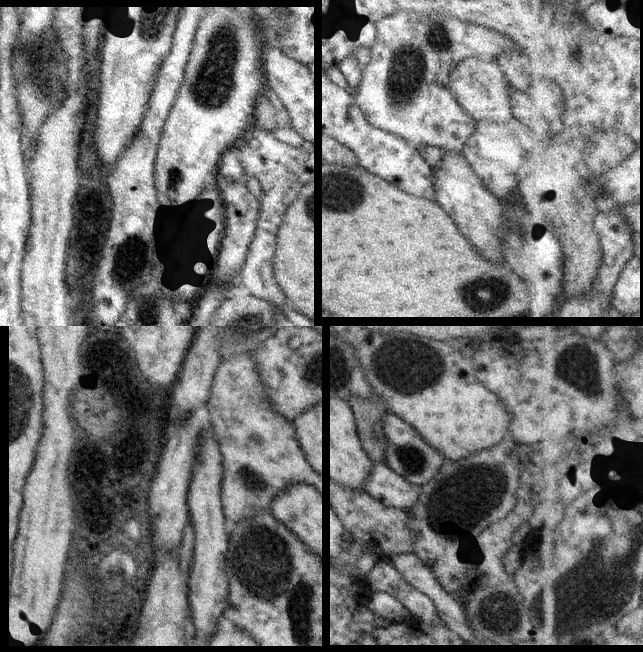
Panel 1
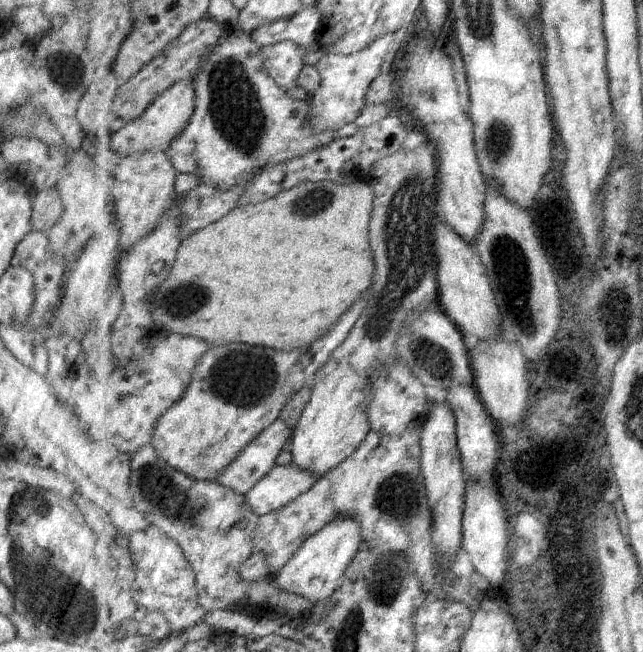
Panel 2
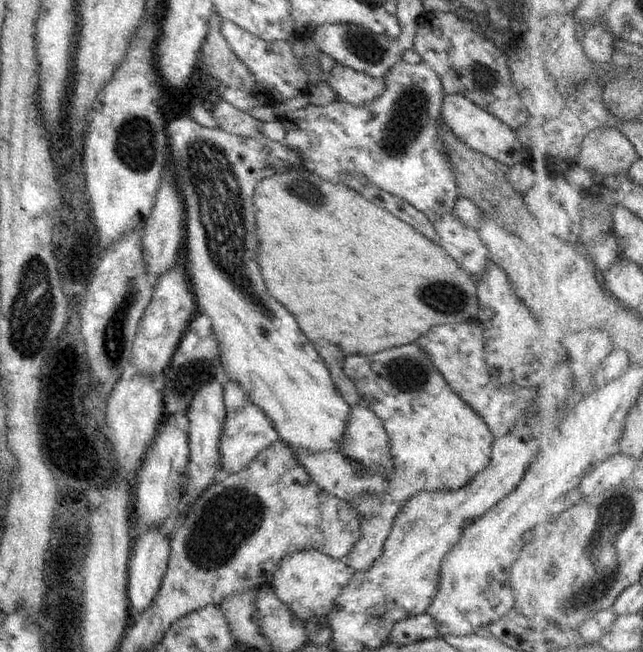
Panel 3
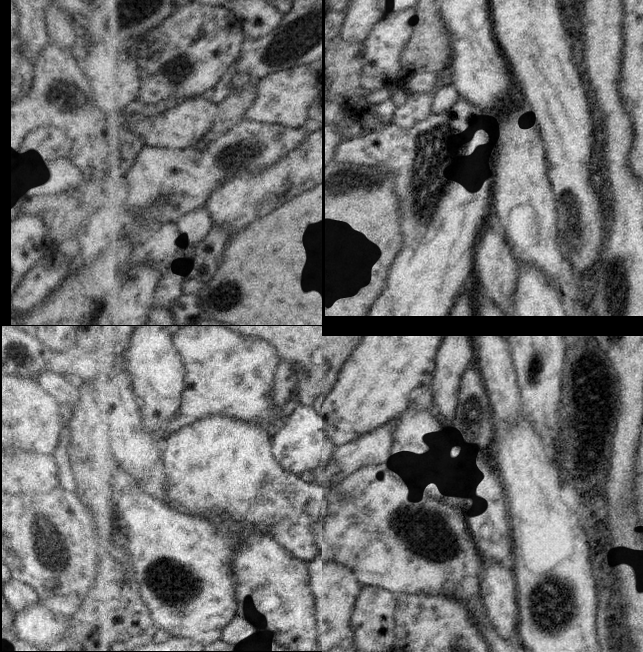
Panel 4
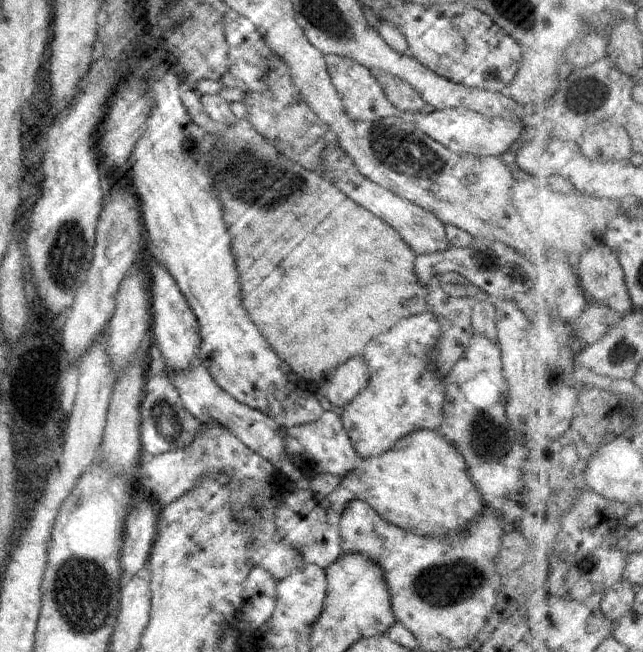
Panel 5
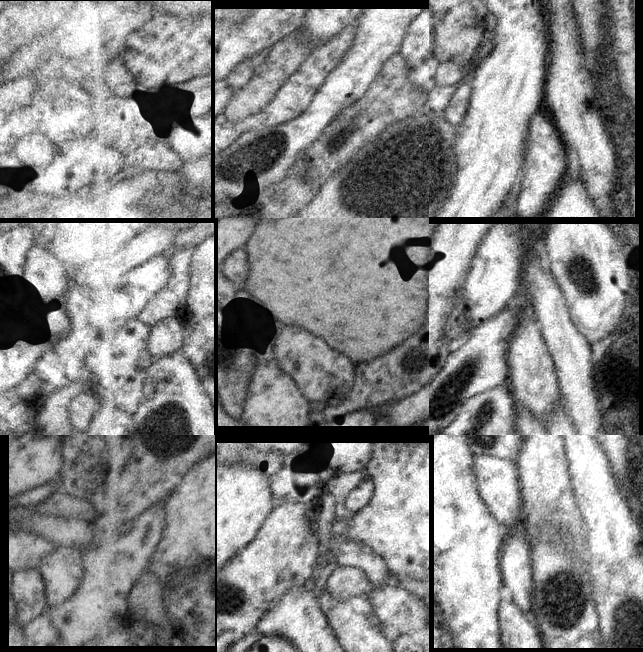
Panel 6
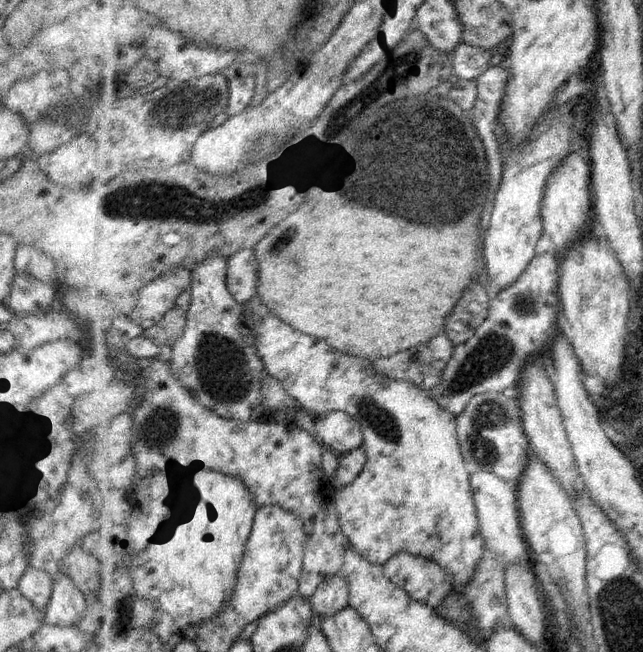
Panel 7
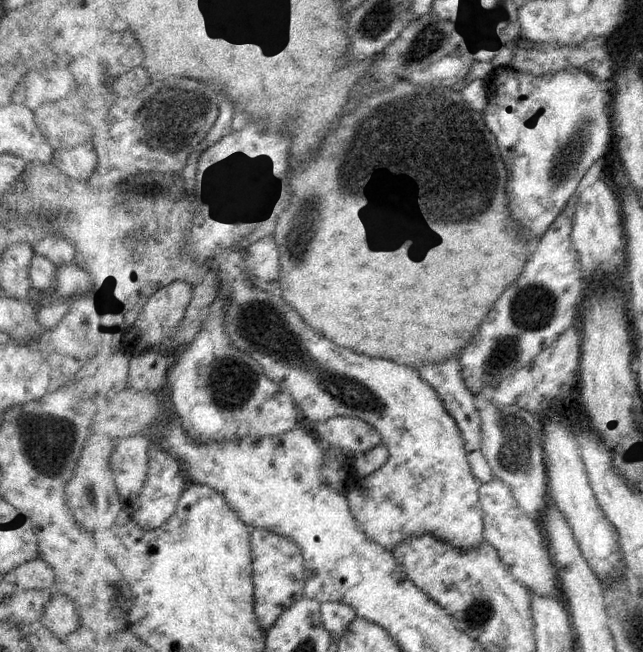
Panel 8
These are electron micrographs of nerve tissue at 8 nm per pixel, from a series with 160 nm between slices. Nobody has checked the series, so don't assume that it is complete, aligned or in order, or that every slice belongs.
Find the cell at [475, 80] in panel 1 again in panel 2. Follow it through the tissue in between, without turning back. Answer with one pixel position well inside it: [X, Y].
[168, 117]

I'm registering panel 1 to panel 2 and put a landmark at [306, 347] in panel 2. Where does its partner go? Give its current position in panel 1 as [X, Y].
[344, 339]

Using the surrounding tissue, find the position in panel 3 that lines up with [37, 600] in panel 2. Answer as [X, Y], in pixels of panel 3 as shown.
[603, 603]

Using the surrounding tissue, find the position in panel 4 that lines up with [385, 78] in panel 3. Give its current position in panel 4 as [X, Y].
[269, 78]

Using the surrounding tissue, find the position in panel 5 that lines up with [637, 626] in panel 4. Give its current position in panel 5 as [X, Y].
[5, 616]

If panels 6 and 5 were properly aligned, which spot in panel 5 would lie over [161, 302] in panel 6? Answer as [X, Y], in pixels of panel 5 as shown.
[484, 299]

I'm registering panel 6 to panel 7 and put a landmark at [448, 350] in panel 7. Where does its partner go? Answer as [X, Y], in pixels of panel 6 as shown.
[446, 359]

